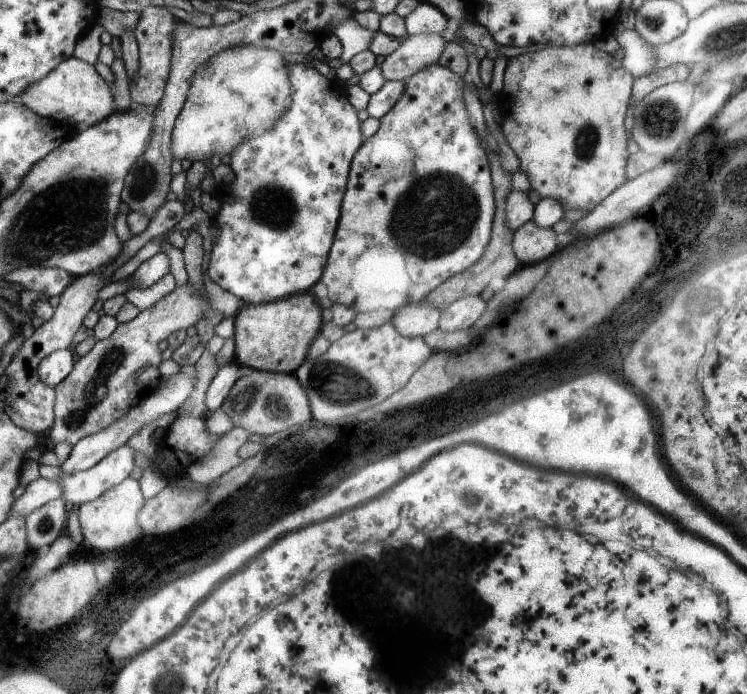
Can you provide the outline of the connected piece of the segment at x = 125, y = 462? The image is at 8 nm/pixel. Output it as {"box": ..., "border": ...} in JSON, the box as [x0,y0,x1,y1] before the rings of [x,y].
{"box":[39,443,135,505],"border":[[[125,443],[91,468],[67,476],[61,476],[59,466],[39,465],[39,477],[55,480],[63,490],[64,502],[81,505],[94,500],[127,477],[133,468],[133,451],[135,450]]]}

